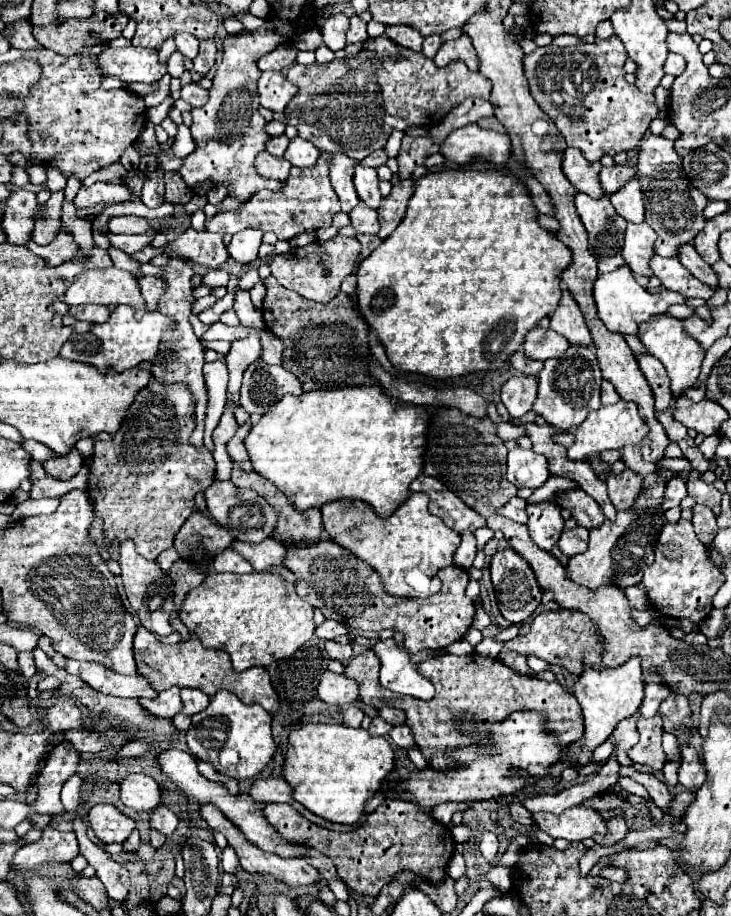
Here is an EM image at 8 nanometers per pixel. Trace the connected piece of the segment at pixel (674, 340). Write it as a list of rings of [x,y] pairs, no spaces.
[[[656,314],[652,320],[640,324],[638,338],[646,346],[646,350],[664,364],[664,368],[666,368],[670,380],[672,380],[672,392],[676,396],[680,396],[682,390],[696,384],[706,350],[702,350],[702,346],[696,340],[692,340],[690,334],[684,332],[682,320],[678,320],[674,316],[668,316],[668,314]]]

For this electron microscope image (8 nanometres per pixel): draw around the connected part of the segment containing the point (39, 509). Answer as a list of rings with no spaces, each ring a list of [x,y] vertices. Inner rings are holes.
[[[28,498],[26,502],[18,504],[14,514],[16,514],[16,520],[22,520],[26,516],[38,516],[38,514],[52,514],[60,504],[60,498],[50,498],[50,500],[32,500]]]

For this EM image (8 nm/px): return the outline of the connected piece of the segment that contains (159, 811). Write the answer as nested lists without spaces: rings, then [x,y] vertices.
[[[158,806],[152,814],[150,814],[150,828],[158,830],[162,834],[172,834],[178,826],[178,816],[174,812],[170,812],[166,806]]]

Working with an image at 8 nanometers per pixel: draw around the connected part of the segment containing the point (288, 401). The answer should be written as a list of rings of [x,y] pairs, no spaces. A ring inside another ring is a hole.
[[[380,386],[316,390],[304,392],[302,396],[284,396],[274,410],[254,424],[244,444],[254,470],[276,484],[284,494],[296,498],[298,510],[320,508],[340,498],[360,498],[368,502],[380,518],[388,518],[398,510],[400,502],[406,502],[412,480],[422,472],[430,416],[432,406],[402,402],[396,406]]]

